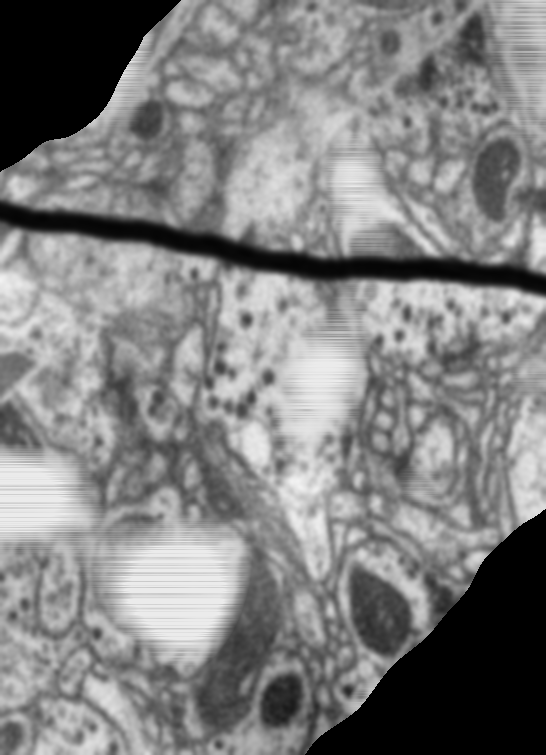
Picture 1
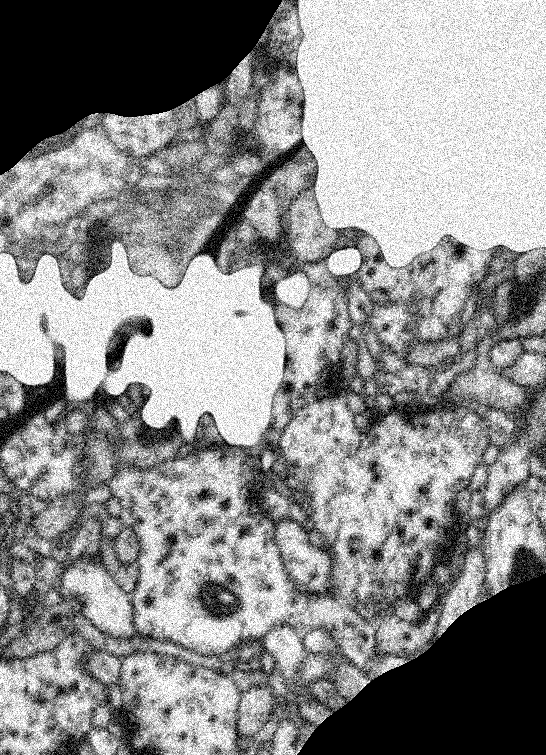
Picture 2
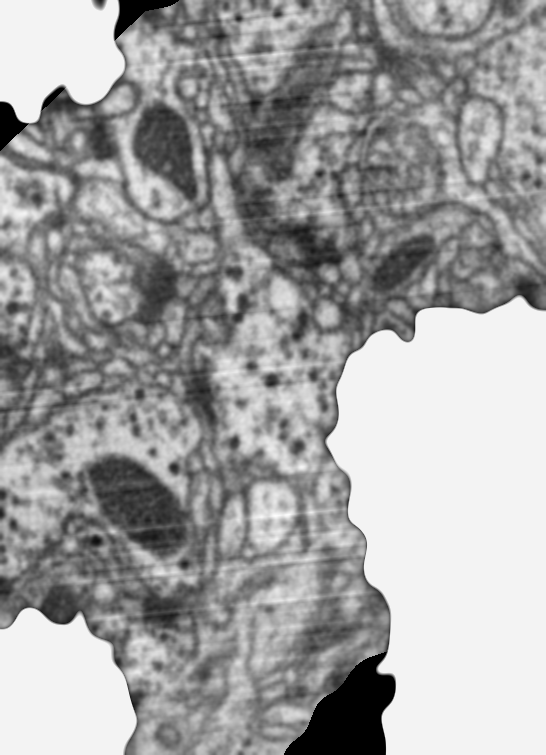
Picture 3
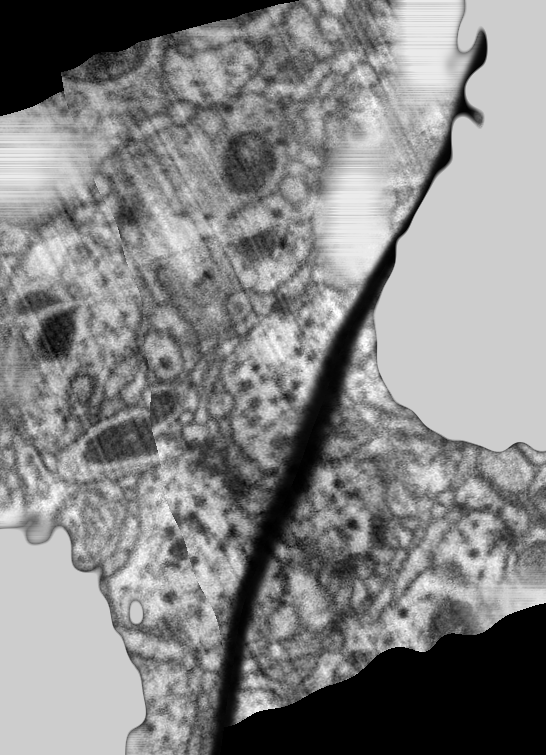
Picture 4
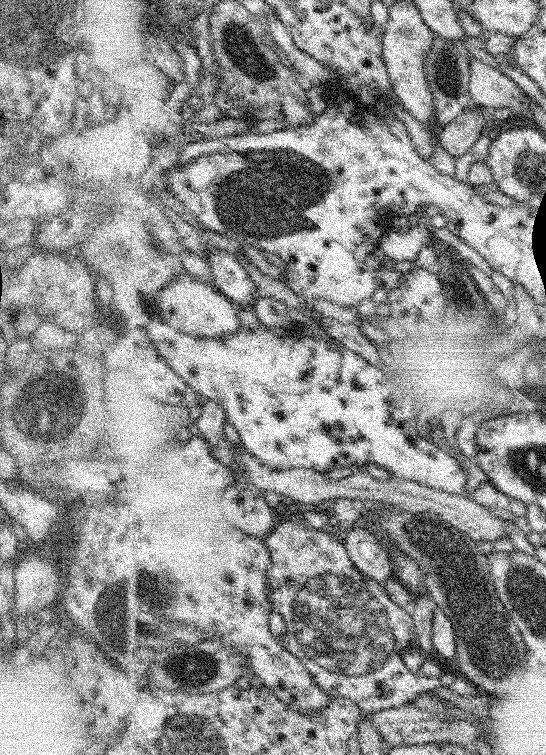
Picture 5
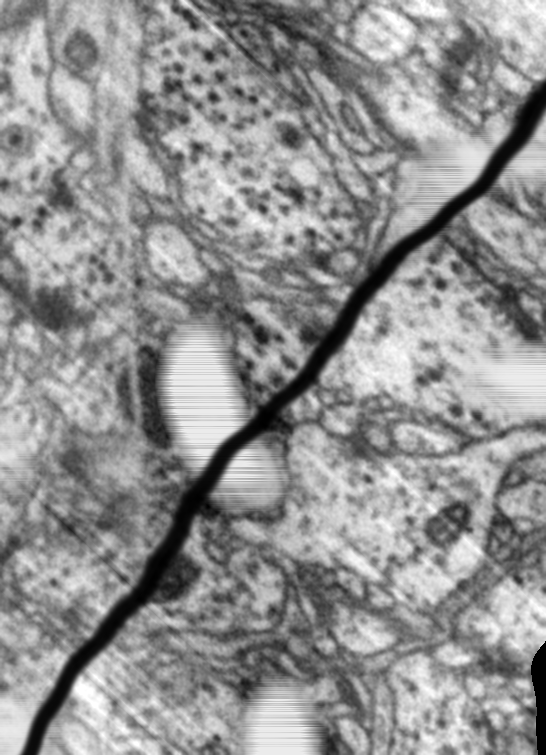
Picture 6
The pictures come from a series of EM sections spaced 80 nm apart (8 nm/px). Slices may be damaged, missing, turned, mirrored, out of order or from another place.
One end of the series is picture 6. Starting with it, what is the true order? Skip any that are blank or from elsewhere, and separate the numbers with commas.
6, 2, 4, 3, 1, 5

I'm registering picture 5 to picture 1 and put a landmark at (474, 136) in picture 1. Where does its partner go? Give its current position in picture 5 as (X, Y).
(203, 40)

